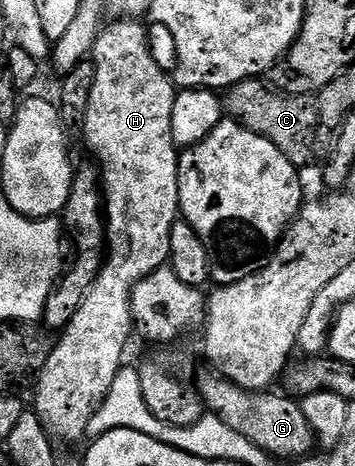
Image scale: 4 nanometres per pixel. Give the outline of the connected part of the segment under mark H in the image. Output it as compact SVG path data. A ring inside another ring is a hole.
M112 22L101 31L99 38L96 40L94 49L94 67L93 88L90 90L89 109L86 112L85 130L82 133L82 139L88 143L90 151L96 155L95 163L102 169L102 199L106 213L106 255L104 264L100 267L100 273L94 278L78 314L70 318L70 322L59 333L55 341L50 358L46 358L46 366L42 366L40 375L34 381L34 393L36 392L36 405L34 411L36 416L42 422L42 426L48 431L48 435L53 441L64 444L72 444L75 440L80 440L87 434L88 428L93 427L96 416L101 408L109 403L112 387L116 381L116 375L121 372L124 360L124 351L128 348L128 339L134 336L134 325L132 322L132 291L142 278L146 278L154 270L165 267L169 263L168 255L170 254L170 234L174 226L181 219L180 214L180 152L172 142L172 131L170 130L170 117L174 114L174 102L176 101L177 87L169 73L160 69L158 61L152 57L152 44L148 41L148 32L143 28L140 22Z

